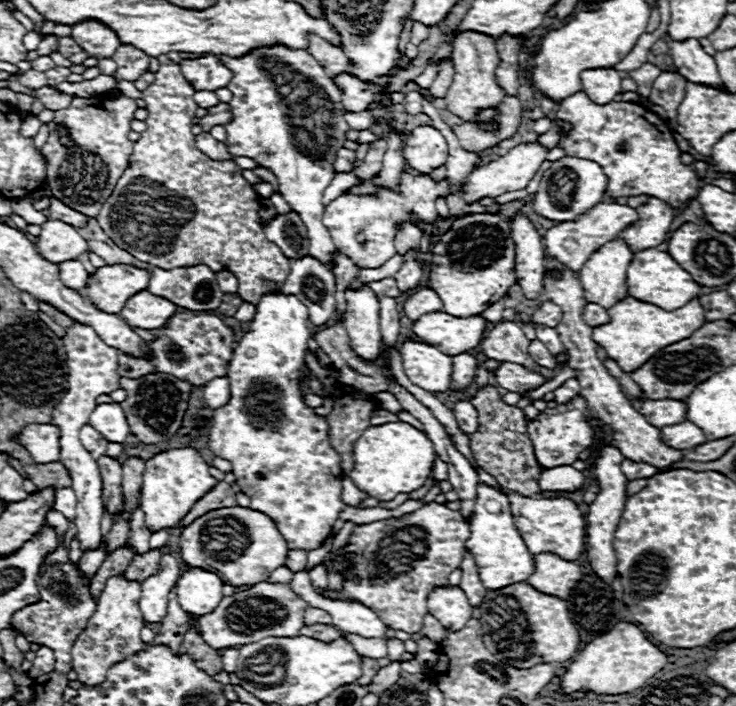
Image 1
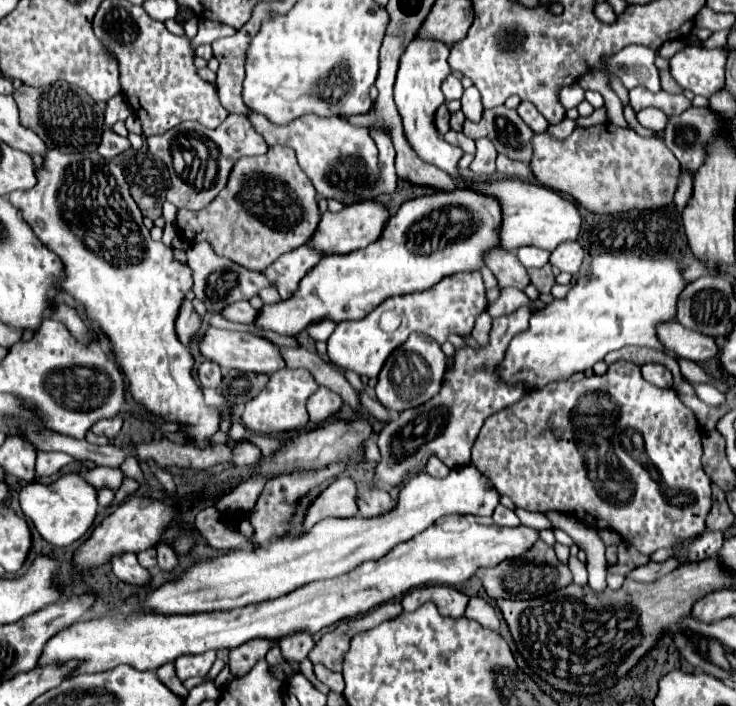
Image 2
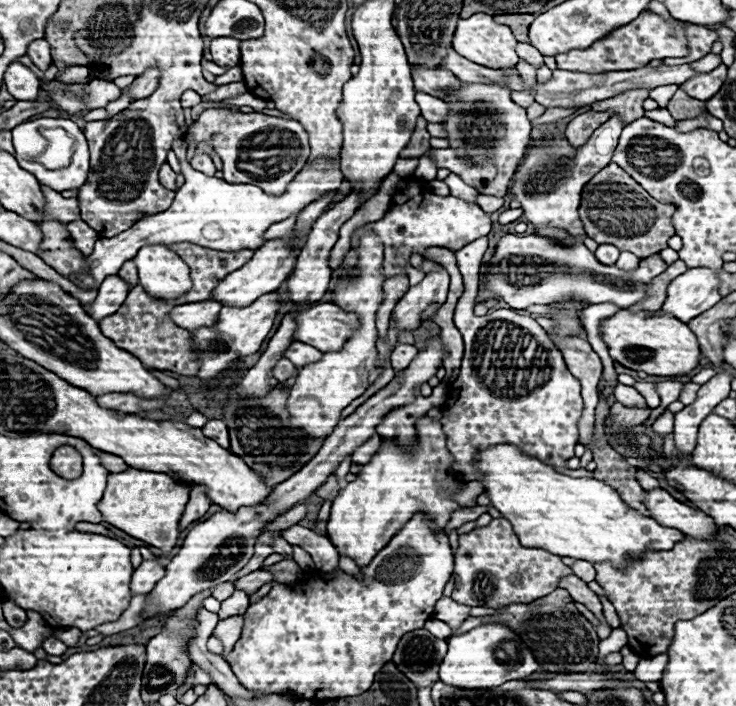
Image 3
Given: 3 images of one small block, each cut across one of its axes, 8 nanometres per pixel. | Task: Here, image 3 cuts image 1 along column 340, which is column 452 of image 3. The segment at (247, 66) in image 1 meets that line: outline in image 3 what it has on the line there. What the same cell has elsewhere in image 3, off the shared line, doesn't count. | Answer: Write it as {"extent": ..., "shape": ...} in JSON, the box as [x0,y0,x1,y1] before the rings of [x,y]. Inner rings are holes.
{"extent":[444,84,532,198],"shape":[[[468,84],[460,90],[452,90],[450,94],[458,96],[458,100],[448,102],[452,106],[448,106],[448,120],[444,122],[448,132],[446,140],[450,142],[450,148],[458,150],[458,156],[466,160],[494,160],[498,174],[488,186],[480,188],[480,194],[502,198],[508,192],[508,184],[516,172],[516,166],[524,158],[524,152],[530,144],[532,126],[526,118],[526,110],[510,100],[510,88],[504,84]]]}

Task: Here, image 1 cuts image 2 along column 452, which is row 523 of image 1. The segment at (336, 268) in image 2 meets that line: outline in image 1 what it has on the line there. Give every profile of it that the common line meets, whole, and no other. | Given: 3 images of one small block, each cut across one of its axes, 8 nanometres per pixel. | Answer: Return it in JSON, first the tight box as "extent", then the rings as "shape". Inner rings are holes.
{"extent":[180,506,288,588],"shape":[[[242,506],[212,510],[210,514],[196,518],[180,534],[180,550],[180,556],[188,568],[210,570],[218,574],[224,584],[234,588],[268,580],[278,566],[284,566],[288,556],[286,540],[278,532],[272,518]]]}

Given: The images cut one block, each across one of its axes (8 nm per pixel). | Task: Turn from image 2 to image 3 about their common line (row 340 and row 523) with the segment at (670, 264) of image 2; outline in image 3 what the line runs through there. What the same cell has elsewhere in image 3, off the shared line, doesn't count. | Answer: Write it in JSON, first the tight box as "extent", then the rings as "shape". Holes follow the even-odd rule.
{"extent":[474,444,684,568],"shape":[[[496,444],[480,450],[474,458],[474,468],[482,474],[478,482],[482,482],[490,506],[510,520],[522,546],[542,546],[552,554],[592,564],[610,560],[612,566],[622,568],[632,554],[636,556],[644,550],[672,550],[672,546],[684,538],[680,530],[666,528],[628,508],[604,482],[560,474],[554,466],[522,454],[516,446]]]}

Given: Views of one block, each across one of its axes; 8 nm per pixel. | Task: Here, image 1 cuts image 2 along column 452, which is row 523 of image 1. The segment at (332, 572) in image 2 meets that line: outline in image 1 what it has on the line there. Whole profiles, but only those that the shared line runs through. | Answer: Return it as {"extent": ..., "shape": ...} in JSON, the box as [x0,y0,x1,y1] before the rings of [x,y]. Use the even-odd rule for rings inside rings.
{"extent":[464,482,534,590],"shape":[[[480,482],[474,514],[470,516],[468,522],[472,534],[464,542],[464,546],[474,556],[474,562],[478,566],[478,576],[482,578],[486,590],[500,590],[502,586],[510,586],[514,582],[526,582],[526,578],[534,572],[534,560],[532,560],[534,556],[528,552],[520,532],[514,526],[508,498],[502,492]]]}

